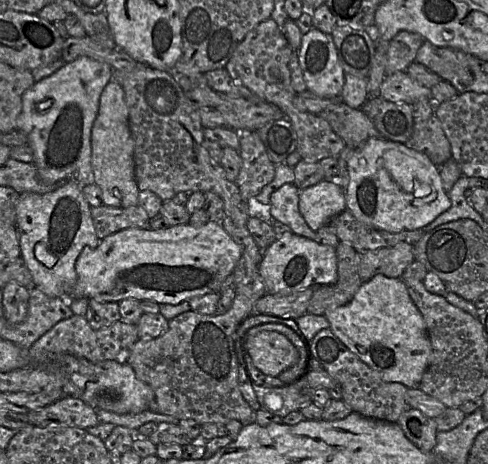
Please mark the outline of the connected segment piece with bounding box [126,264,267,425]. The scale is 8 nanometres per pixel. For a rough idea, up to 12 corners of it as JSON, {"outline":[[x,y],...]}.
{"outline":[[256,265],[229,310],[192,310],[127,359],[150,409],[254,423],[235,334],[266,285]]}

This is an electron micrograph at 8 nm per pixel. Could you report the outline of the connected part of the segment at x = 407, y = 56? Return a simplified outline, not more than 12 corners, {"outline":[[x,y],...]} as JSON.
{"outline":[[400,31],[389,42],[386,75],[405,72],[424,39]]}

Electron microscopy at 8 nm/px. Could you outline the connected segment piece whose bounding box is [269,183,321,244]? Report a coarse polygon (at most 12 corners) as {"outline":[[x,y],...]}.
{"outline":[[286,183],[270,197],[275,222],[321,244],[299,210],[300,191]]}

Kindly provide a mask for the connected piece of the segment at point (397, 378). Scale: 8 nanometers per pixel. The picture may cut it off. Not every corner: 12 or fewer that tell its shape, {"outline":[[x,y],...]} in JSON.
{"outline":[[375,275],[329,329],[387,382],[418,388],[432,352],[401,278]]}

